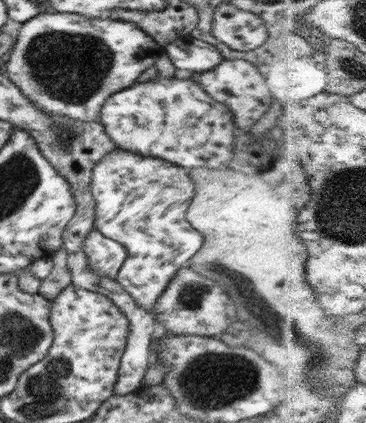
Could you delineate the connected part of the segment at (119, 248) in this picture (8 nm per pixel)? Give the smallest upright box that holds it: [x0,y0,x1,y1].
[82,229,128,279]

